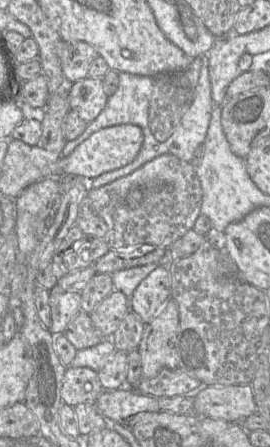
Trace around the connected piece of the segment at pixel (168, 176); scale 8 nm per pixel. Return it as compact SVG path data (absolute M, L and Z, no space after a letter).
M172 154L160 155L132 173L115 181L90 189L88 192L96 214L106 223L108 232L103 239L111 250L121 250L136 243L156 244L168 248L187 231L193 230L200 215L202 189L195 168L190 162Z

